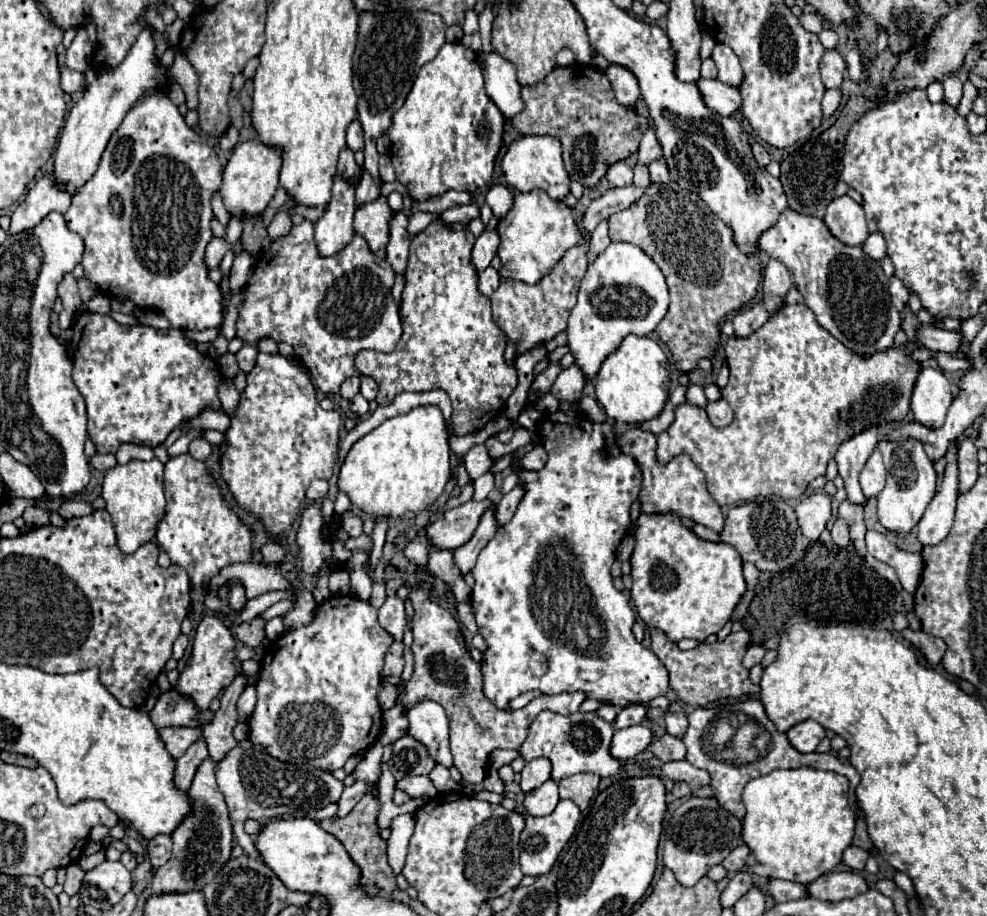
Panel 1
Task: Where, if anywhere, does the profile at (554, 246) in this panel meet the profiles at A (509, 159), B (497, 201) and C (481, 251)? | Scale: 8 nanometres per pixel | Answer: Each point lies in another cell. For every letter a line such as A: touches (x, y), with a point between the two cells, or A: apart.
A: touches (540, 189)
B: touches (510, 208)
C: touches (499, 241)

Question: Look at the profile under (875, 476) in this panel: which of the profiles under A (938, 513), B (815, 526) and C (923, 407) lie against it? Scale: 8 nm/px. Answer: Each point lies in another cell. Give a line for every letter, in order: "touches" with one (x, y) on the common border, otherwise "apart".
A: apart
B: apart
C: apart

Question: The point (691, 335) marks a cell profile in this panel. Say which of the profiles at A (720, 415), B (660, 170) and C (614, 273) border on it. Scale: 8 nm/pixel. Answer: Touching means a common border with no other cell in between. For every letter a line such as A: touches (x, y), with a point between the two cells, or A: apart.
A: apart
B: touches (660, 182)
C: touches (660, 271)

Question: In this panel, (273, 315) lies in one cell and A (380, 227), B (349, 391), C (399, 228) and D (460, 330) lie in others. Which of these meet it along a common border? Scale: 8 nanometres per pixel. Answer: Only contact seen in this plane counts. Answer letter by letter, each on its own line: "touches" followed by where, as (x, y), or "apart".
A: touches (368, 247)
B: touches (344, 381)
C: touches (390, 265)
D: touches (377, 349)

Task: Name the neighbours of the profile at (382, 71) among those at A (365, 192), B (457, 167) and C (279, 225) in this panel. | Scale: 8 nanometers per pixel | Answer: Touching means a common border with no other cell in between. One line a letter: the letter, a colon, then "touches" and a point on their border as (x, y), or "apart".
A: touches (372, 176)
B: touches (412, 85)
C: apart

